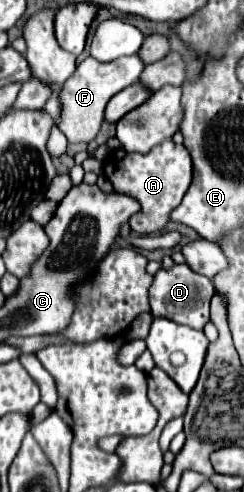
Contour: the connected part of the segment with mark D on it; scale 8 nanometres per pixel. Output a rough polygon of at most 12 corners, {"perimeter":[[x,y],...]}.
{"perimeter":[[187,264],[161,268],[151,314],[203,330],[213,282]]}

